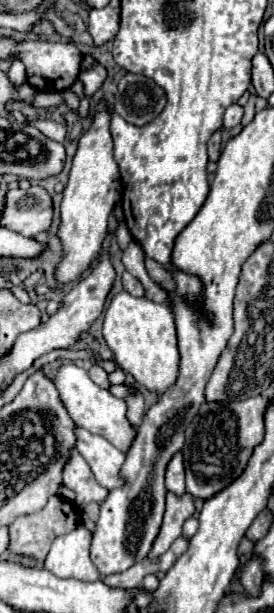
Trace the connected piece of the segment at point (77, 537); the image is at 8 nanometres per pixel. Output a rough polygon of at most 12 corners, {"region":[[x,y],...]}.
{"region":[[84,524],[52,542],[44,568],[58,578],[98,580]]}

